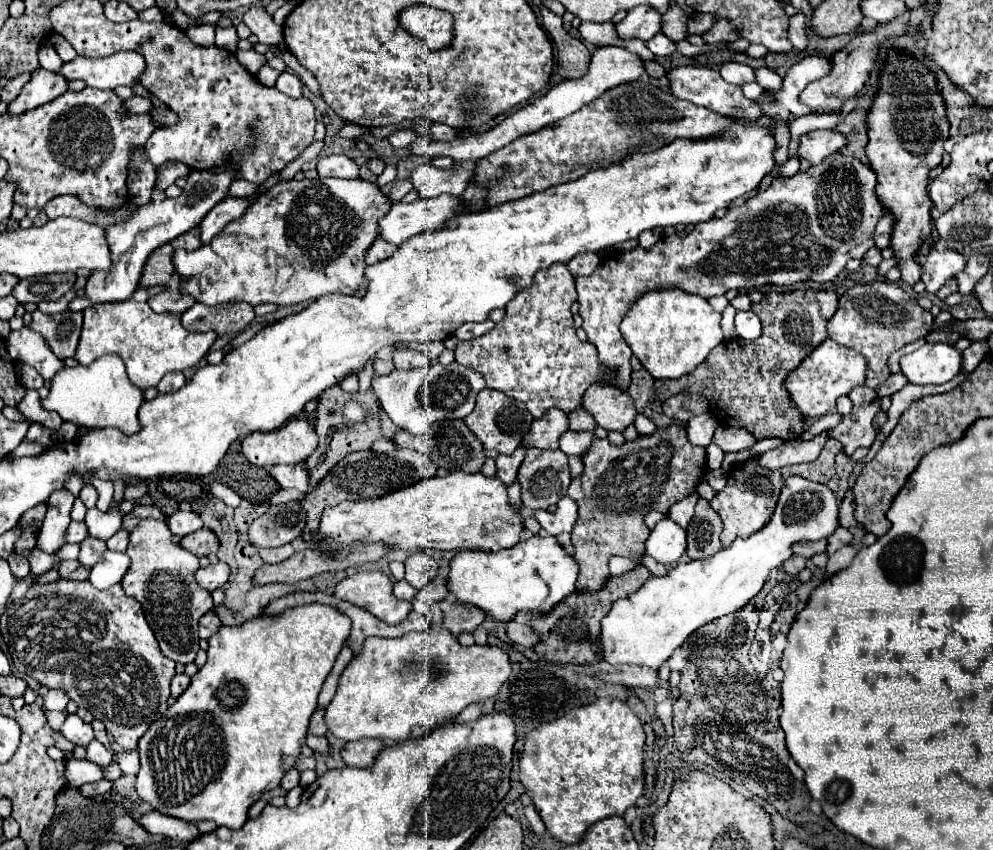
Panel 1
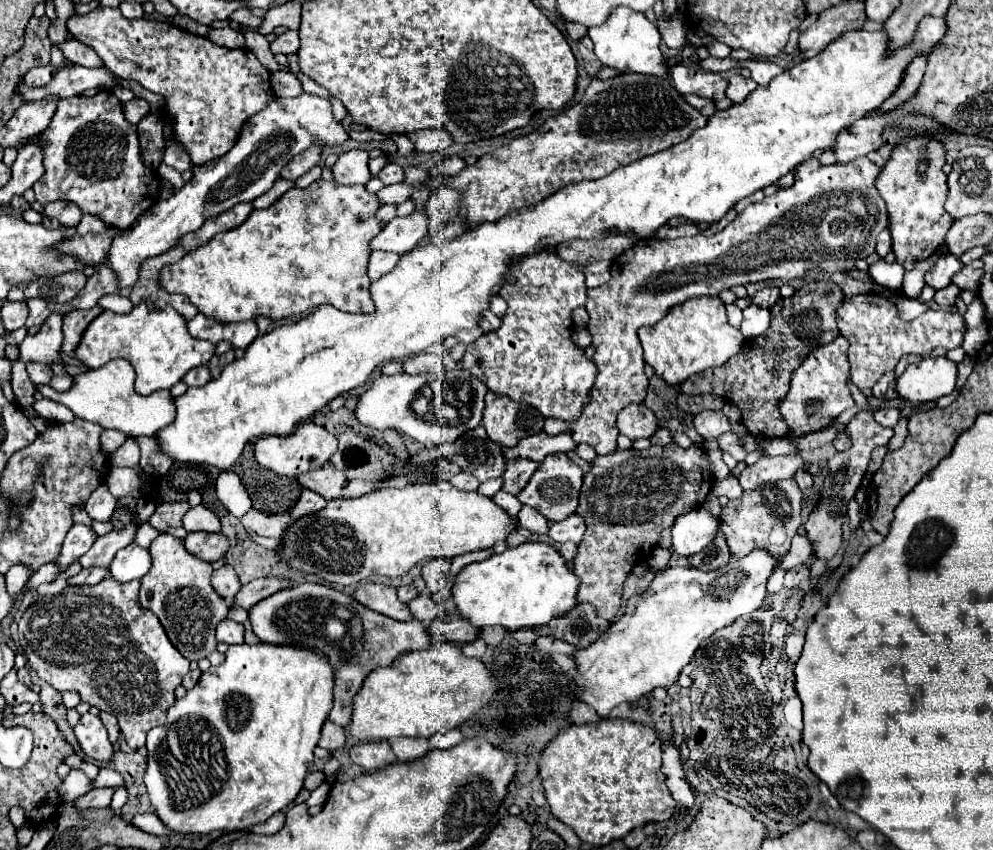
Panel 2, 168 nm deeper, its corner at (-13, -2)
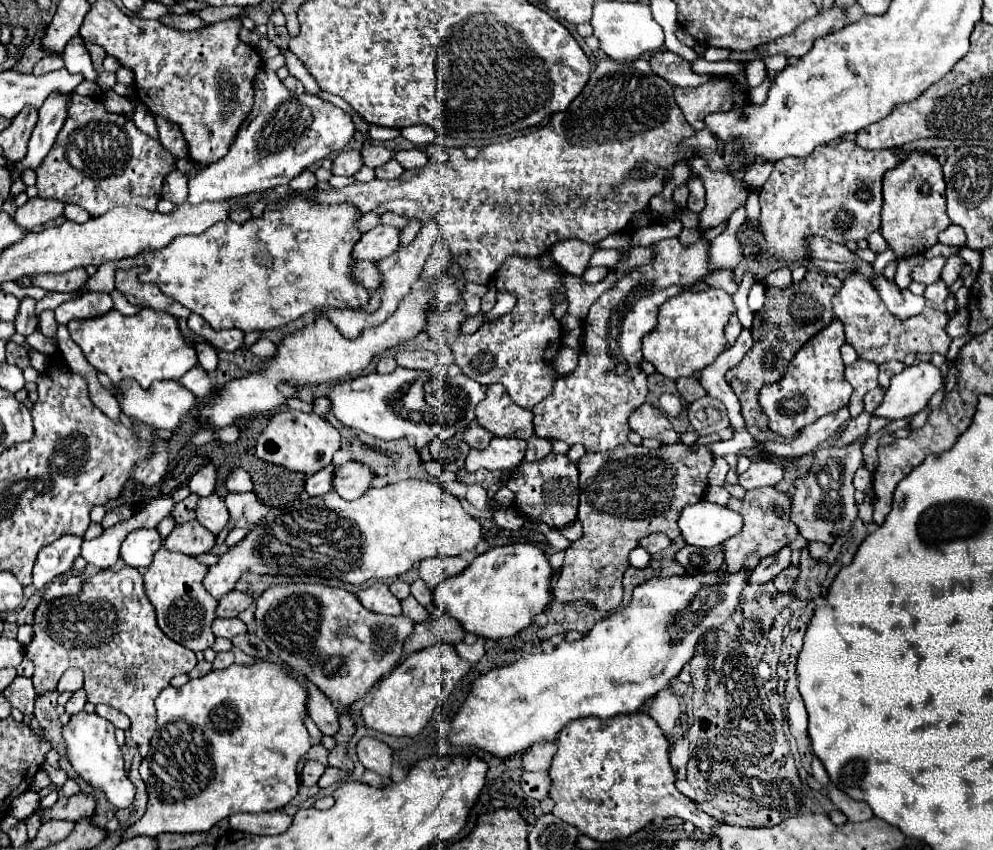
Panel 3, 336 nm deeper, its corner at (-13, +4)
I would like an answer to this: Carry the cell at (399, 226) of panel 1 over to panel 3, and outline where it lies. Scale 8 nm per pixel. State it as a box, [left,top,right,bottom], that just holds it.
[351,226,399,262]

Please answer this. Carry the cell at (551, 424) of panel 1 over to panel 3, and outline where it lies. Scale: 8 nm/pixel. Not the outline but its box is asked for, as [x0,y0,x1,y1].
[465,438,527,472]

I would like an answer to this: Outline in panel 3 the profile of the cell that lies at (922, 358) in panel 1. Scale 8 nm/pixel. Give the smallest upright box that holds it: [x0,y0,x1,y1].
[873,362,945,420]

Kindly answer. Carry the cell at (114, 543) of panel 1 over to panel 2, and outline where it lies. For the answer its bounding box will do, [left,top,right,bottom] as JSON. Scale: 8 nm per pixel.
[133,522,159,548]

